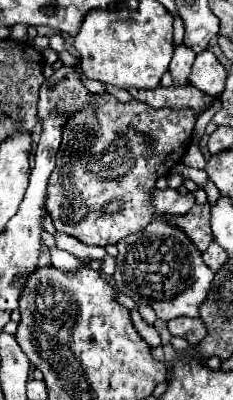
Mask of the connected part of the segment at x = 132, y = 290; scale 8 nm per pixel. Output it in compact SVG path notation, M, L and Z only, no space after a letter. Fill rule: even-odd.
M153 189L151 193L157 217L139 233L127 235L117 243L117 265L115 265L115 287L119 293L131 297L137 305L149 305L157 317L171 321L177 317L197 317L199 305L207 297L213 281L213 271L205 265L201 251L177 225L169 223L171 217L185 215L195 205L195 195L181 195L175 189Z

